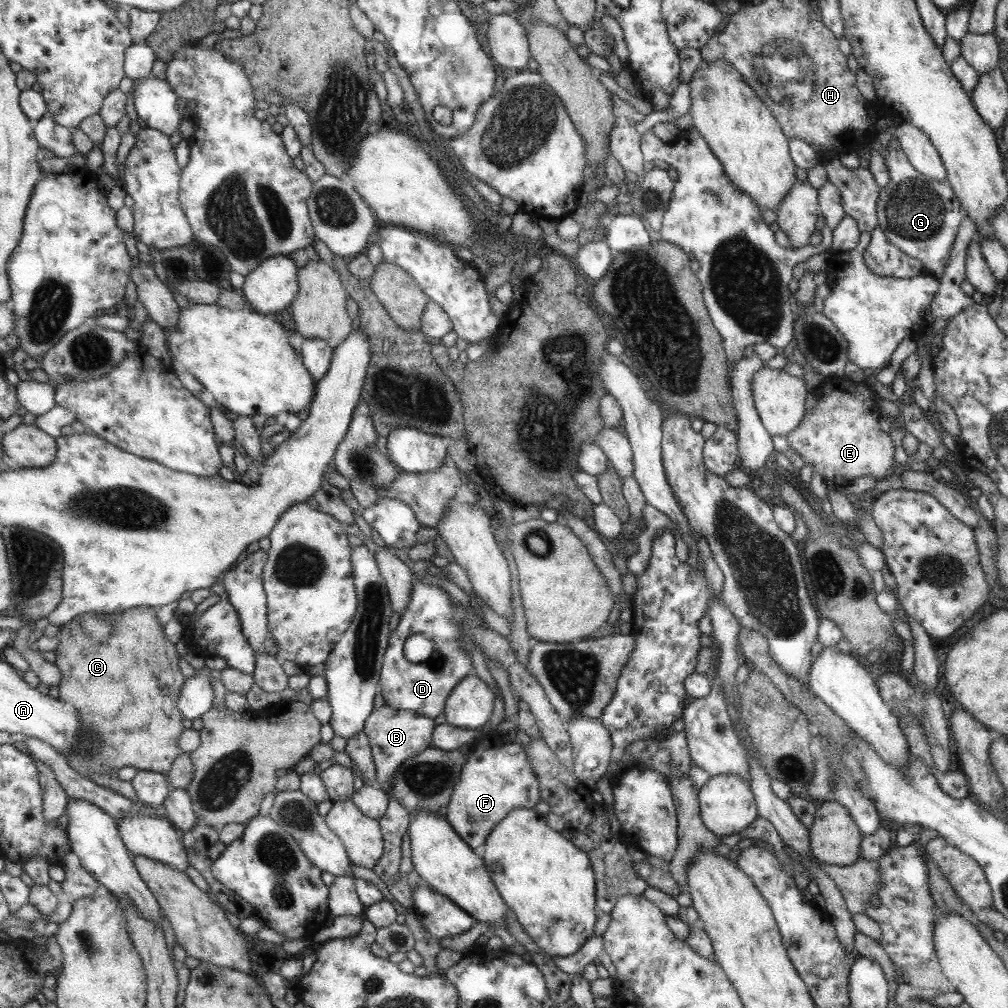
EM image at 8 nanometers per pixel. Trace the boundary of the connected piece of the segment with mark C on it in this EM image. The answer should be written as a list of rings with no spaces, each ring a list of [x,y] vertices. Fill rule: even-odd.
[[[139,607],[126,613],[111,616],[115,630],[107,642],[93,640],[83,626],[81,618],[65,625],[60,633],[61,642],[57,651],[57,666],[62,669],[64,678],[60,686],[60,698],[79,707],[83,719],[83,734],[76,749],[66,754],[69,762],[80,774],[113,774],[126,766],[134,766],[138,771],[156,771],[163,775],[172,768],[174,759],[182,754],[179,746],[183,736],[183,714],[178,710],[178,696],[183,690],[184,676],[180,672],[180,656],[164,638],[165,628],[160,626],[154,608]]]

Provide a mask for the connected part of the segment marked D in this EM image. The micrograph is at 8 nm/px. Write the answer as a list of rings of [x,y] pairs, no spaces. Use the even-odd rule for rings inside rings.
[[[413,578],[413,592],[405,614],[397,619],[392,630],[391,645],[384,658],[383,676],[380,681],[385,704],[399,710],[410,710],[418,715],[435,719],[445,713],[448,697],[455,686],[472,670],[470,656],[464,648],[460,628],[452,614],[448,594],[440,587]],[[414,634],[423,634],[434,644],[433,654],[427,660],[412,663],[404,655],[406,640]]]

